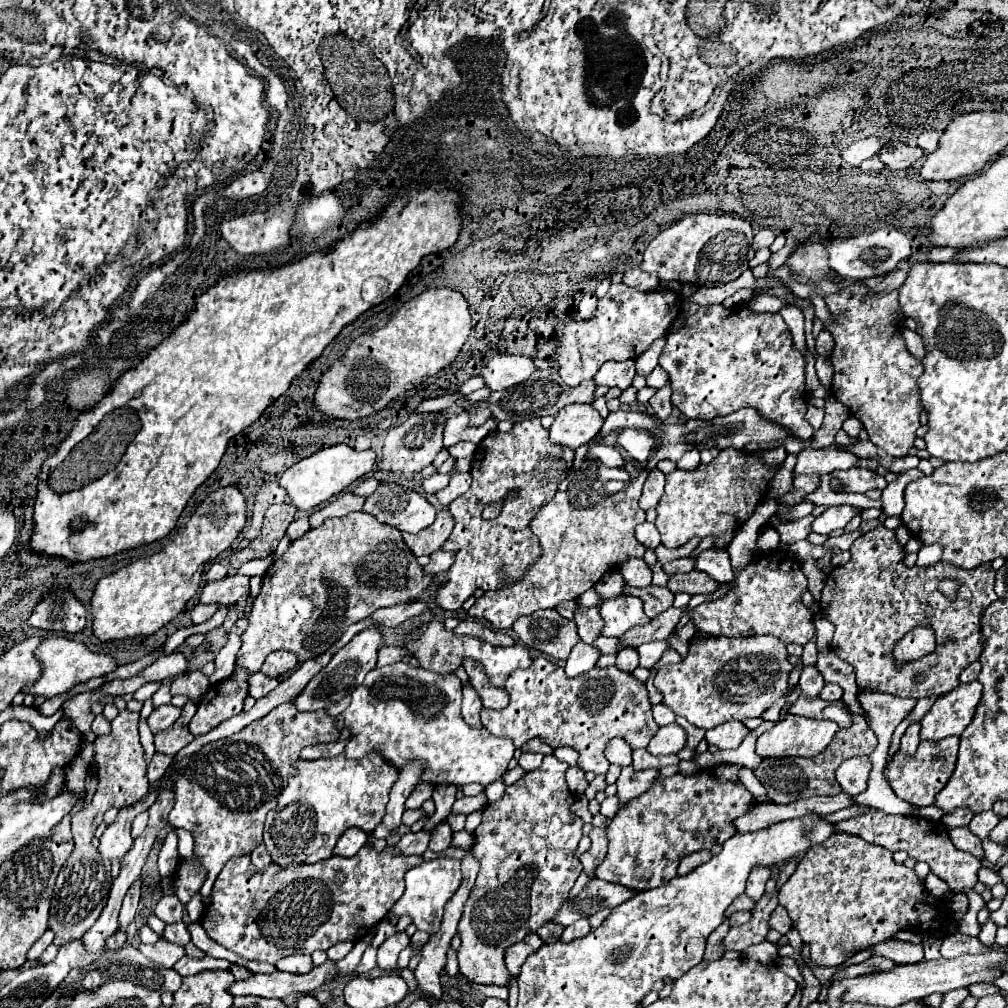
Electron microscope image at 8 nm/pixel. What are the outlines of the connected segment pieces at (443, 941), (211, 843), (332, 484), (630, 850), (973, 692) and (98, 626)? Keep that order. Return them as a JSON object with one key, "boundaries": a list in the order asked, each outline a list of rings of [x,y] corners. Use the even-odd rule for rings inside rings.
{"boundaries":[[[[468,849],[468,851],[466,851],[466,857],[462,859],[462,885],[460,885],[460,889],[454,893],[452,901],[448,901],[448,909],[444,911],[444,921],[442,921],[442,925],[440,925],[440,933],[434,933],[434,935],[430,937],[430,941],[422,947],[420,963],[418,963],[416,971],[414,971],[416,981],[418,981],[418,989],[424,991],[424,993],[428,993],[428,995],[442,997],[440,973],[442,973],[442,969],[444,969],[444,965],[446,965],[446,951],[448,951],[448,947],[450,947],[452,937],[456,935],[456,925],[458,925],[458,921],[460,921],[460,917],[462,917],[464,903],[466,903],[466,899],[468,899],[468,895],[470,895],[470,891],[472,891],[472,887],[474,887],[476,873],[478,873],[478,861],[472,857],[472,849]]],[[[292,703],[272,709],[266,717],[254,721],[240,733],[204,745],[192,757],[176,761],[174,771],[166,777],[172,781],[175,803],[169,824],[188,829],[194,835],[194,853],[208,869],[208,877],[200,889],[202,901],[210,897],[212,885],[232,855],[248,855],[262,843],[266,813],[276,805],[288,777],[292,761],[298,759],[306,745],[338,741],[340,729],[326,711],[300,713]],[[254,771],[258,779],[254,779]]],[[[334,445],[328,449],[320,449],[318,453],[298,461],[296,465],[288,467],[282,477],[280,477],[280,485],[286,489],[286,495],[290,497],[290,503],[296,509],[302,511],[310,511],[316,505],[328,501],[332,495],[342,493],[348,485],[352,485],[358,477],[366,475],[376,463],[376,453],[372,449],[368,451],[356,451],[348,445]]],[[[722,763],[694,775],[676,773],[656,779],[648,793],[616,813],[616,819],[606,831],[606,859],[596,867],[594,877],[628,889],[648,891],[674,879],[684,855],[722,845],[734,835],[732,821],[754,807],[750,791],[738,779],[738,769],[740,765]]],[[[978,681],[960,683],[950,693],[938,697],[920,721],[920,739],[940,741],[950,735],[962,735],[962,731],[970,725],[974,717],[980,697],[982,685]]],[[[222,487],[222,489],[210,493],[198,505],[194,515],[188,519],[186,527],[160,553],[154,553],[154,555],[140,559],[140,561],[134,561],[134,563],[126,565],[124,569],[110,573],[98,581],[94,595],[90,599],[92,633],[100,641],[118,641],[118,639],[128,639],[128,637],[152,635],[158,629],[162,629],[186,607],[188,599],[198,591],[200,577],[202,577],[208,561],[214,561],[222,551],[226,551],[234,543],[234,539],[242,531],[244,523],[246,523],[246,507],[244,507],[242,493],[236,487]]]]}

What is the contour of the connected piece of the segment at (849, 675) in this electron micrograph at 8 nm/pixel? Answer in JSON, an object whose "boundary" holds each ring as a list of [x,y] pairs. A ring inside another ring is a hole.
{"boundary":[[[830,649],[818,653],[818,665],[816,667],[822,673],[824,681],[838,683],[842,687],[844,691],[842,699],[850,712],[863,717],[864,711],[856,701],[858,687],[856,687],[856,681],[854,681],[854,669],[846,661],[838,659]]]}

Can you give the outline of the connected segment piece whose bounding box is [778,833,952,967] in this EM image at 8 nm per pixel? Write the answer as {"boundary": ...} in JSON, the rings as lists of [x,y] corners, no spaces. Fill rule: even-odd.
{"boundary":[[[836,833],[828,837],[824,845],[808,849],[796,873],[780,889],[778,899],[780,905],[788,911],[794,929],[798,929],[802,941],[810,945],[812,961],[822,967],[838,967],[856,951],[882,943],[902,929],[918,927],[922,933],[944,931],[946,925],[952,921],[945,901],[940,898],[934,899],[926,891],[924,883],[916,877],[914,869],[894,863],[892,853],[888,849],[880,849],[880,845],[870,845],[864,839],[846,833]]]}

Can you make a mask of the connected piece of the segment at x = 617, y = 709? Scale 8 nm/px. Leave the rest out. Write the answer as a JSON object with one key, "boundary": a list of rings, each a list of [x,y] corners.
{"boundary":[[[536,657],[528,669],[516,669],[516,673],[512,673],[508,677],[504,689],[510,695],[510,703],[502,711],[482,709],[480,721],[482,721],[484,729],[488,729],[496,737],[512,739],[512,743],[516,747],[522,747],[526,741],[530,741],[534,737],[538,737],[552,749],[568,745],[578,751],[576,767],[582,771],[592,771],[596,775],[606,775],[606,771],[608,771],[608,759],[604,757],[604,747],[606,747],[608,739],[622,737],[630,743],[632,749],[638,749],[638,747],[646,747],[650,743],[650,739],[656,735],[656,731],[660,729],[652,717],[652,705],[648,701],[646,685],[640,683],[638,679],[634,679],[632,673],[620,671],[614,665],[604,667],[604,669],[594,667],[592,671],[570,679],[570,677],[566,677],[564,669],[558,667],[556,663],[552,663],[544,657]]]}

